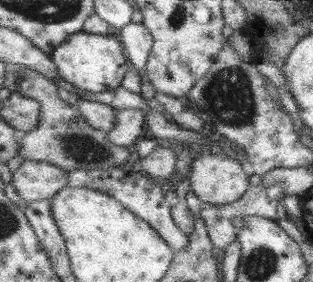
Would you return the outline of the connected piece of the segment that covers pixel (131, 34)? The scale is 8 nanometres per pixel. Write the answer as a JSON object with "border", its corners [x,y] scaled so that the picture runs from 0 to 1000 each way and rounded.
{"border":[[[412,82],[383,110],[377,131],[396,152],[409,216],[428,223],[454,266],[466,266],[470,227],[495,152],[482,113],[454,82]]]}

